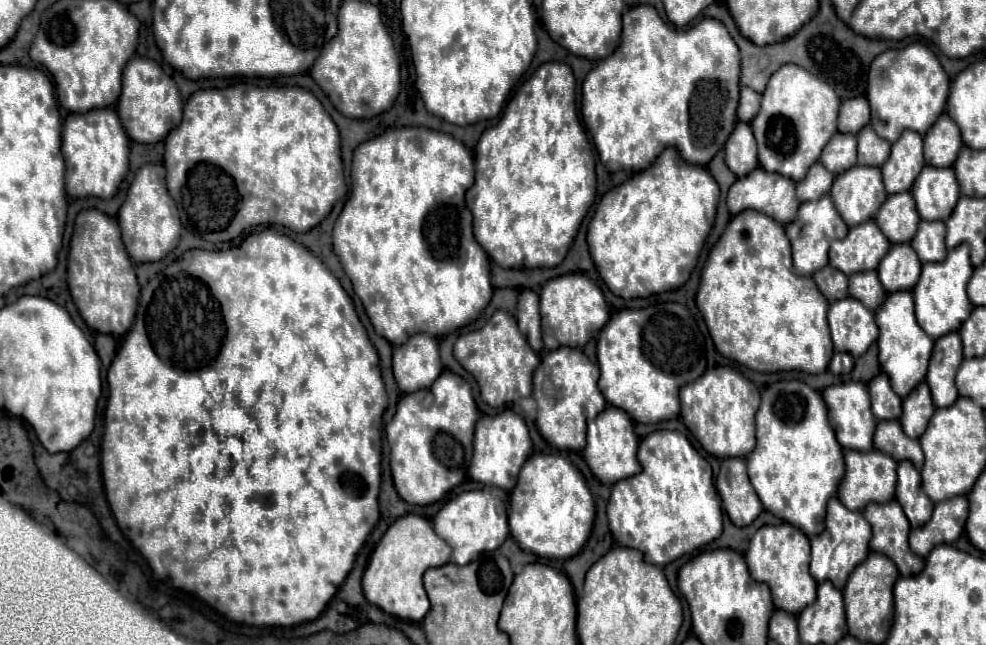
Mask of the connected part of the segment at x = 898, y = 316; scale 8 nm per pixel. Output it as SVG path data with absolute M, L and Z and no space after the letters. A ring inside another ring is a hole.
M910 291L890 293L886 301L880 305L880 309L876 311L876 325L880 329L878 357L882 371L890 377L890 383L894 385L894 393L898 393L898 397L904 399L914 389L914 385L924 381L934 339L928 337L916 321L914 299Z

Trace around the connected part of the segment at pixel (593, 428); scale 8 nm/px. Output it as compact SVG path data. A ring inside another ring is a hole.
M610 405L596 419L588 423L584 459L590 467L590 471L604 485L612 485L620 479L626 479L626 477L632 477L634 473L640 473L636 449L638 449L638 435L634 433L634 421L630 419L630 415L624 409Z

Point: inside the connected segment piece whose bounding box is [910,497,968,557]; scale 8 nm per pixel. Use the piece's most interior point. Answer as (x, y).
(947, 523)

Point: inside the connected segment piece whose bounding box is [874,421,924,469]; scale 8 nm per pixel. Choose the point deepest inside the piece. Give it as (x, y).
(889, 437)

